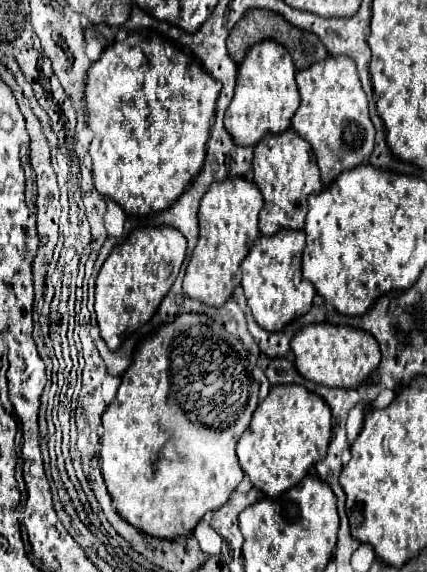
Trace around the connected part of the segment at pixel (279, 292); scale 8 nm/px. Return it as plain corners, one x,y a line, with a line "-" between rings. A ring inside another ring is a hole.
281,228
273,236
259,236
241,262
243,280
241,286
245,290
247,304
253,312
255,322
265,330
281,330
293,318
309,312
315,286
303,278
301,270
301,252
305,248
305,232
303,230
287,230

